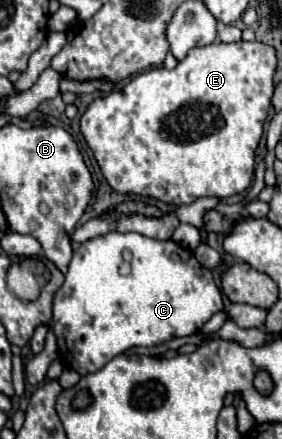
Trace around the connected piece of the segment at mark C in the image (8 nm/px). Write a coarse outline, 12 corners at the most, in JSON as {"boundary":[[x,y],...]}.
{"boundary":[[173,241],[81,243],[53,299],[63,365],[193,335],[221,309]]}

